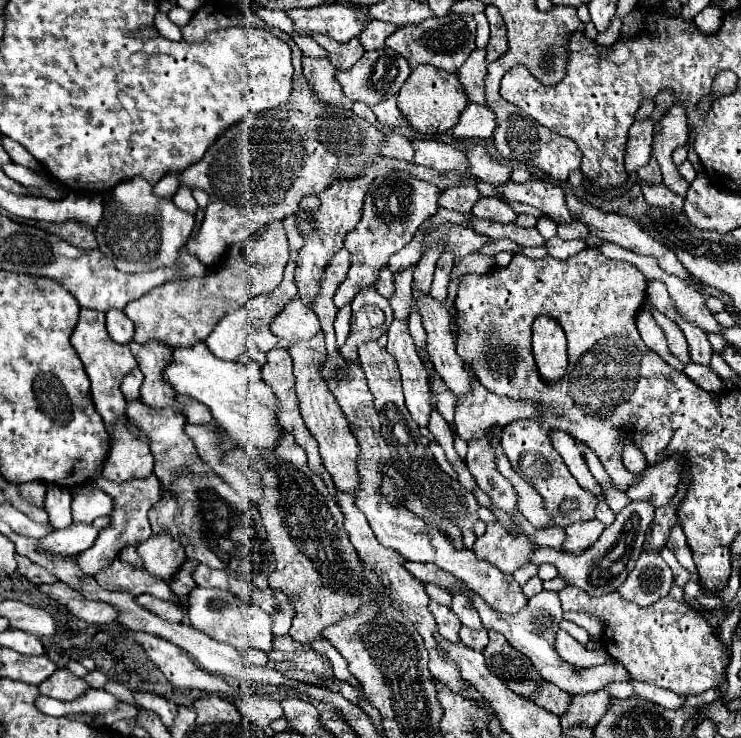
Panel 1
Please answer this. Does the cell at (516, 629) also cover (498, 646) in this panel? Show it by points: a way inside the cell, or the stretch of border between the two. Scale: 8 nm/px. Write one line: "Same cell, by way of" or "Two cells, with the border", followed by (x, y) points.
Two cells, with the border (488, 631), (496, 630), (500, 632), (515, 650), (529, 658), (530, 663), (533, 663), (533, 666), (546, 680), (546, 683)

